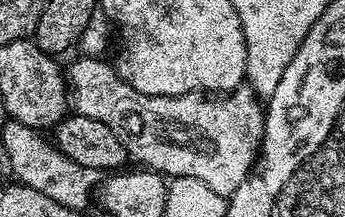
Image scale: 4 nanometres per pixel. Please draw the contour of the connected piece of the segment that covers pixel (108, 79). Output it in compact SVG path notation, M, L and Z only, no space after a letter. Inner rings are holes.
M84 55L78 59L72 62L71 72L69 68L69 100L74 111L85 118L97 118L97 122L105 122L105 126L117 134L132 161L140 160L144 169L167 178L197 178L197 182L205 182L209 190L228 198L237 190L237 186L241 186L241 182L245 182L259 158L259 149L263 147L265 115L260 97L250 86L240 86L226 94L150 96L133 90L133 86L120 78L108 61L106 64L106 59Z

